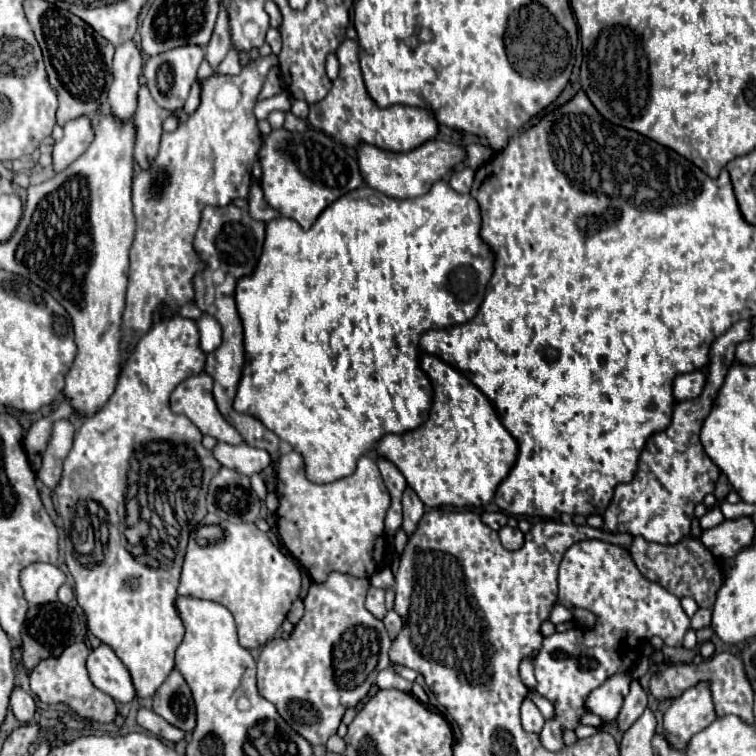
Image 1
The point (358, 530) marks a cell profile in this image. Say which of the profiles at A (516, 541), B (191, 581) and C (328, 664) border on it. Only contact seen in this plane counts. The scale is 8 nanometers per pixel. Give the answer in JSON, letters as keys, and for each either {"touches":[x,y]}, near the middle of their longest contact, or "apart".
{"A":"apart","B":{"touches":[292,556]},"C":{"touches":[343,573]}}

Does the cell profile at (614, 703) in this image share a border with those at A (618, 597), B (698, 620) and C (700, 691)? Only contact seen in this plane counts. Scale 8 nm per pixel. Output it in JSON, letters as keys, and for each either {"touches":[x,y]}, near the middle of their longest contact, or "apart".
{"A":{"touches":[600,685]},"B":"apart","C":"apart"}

